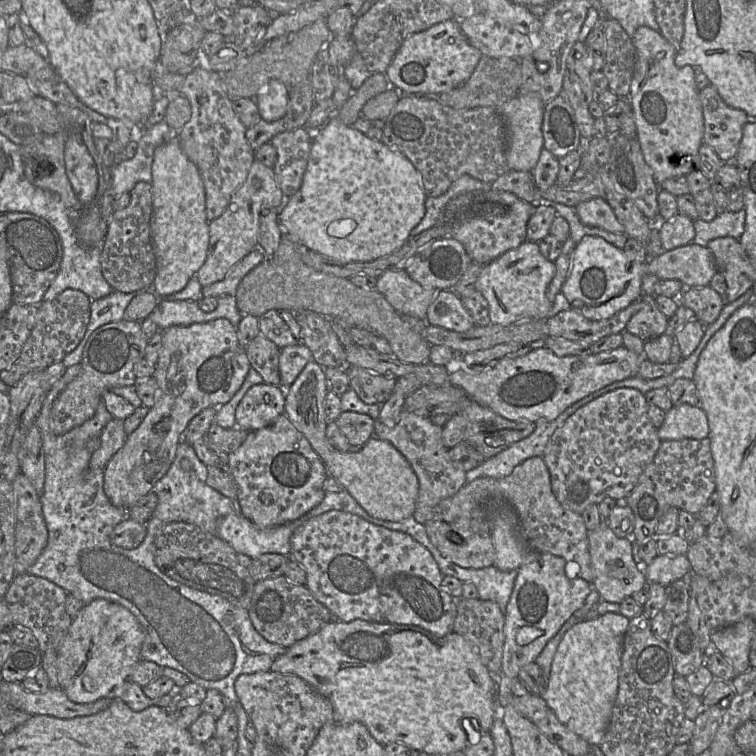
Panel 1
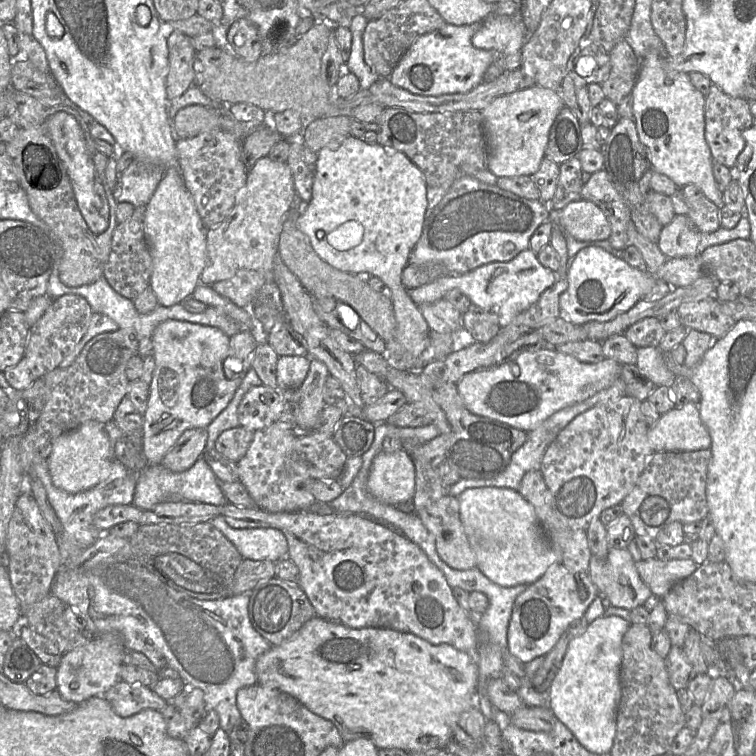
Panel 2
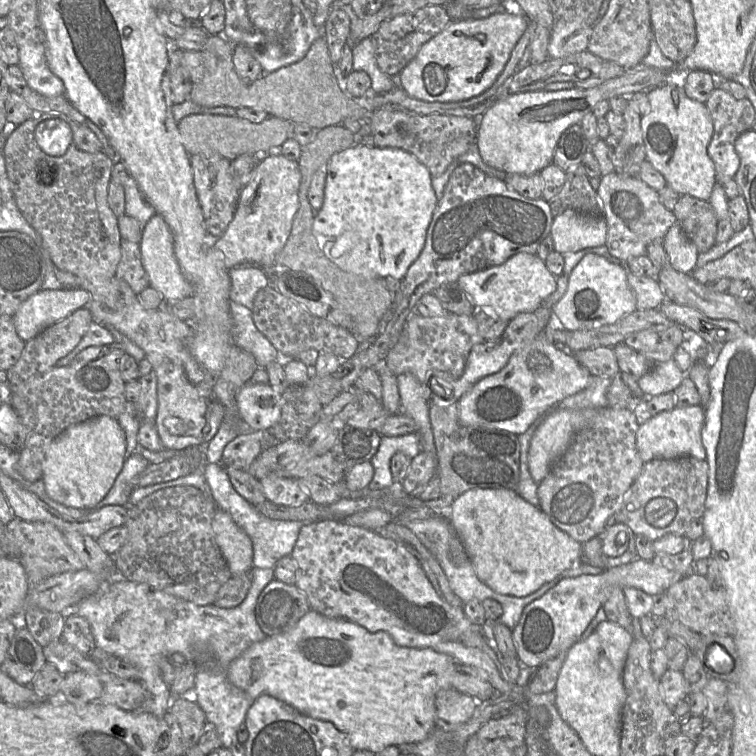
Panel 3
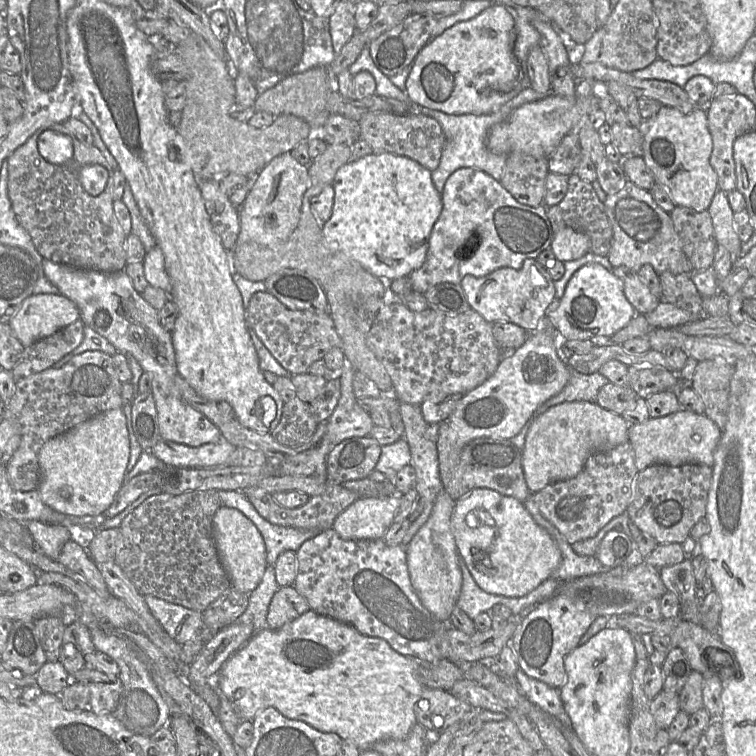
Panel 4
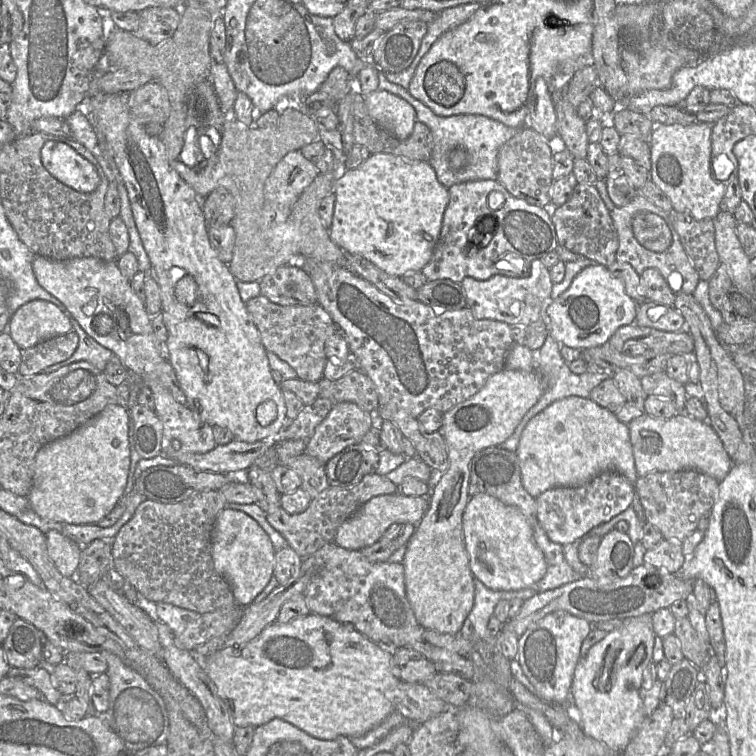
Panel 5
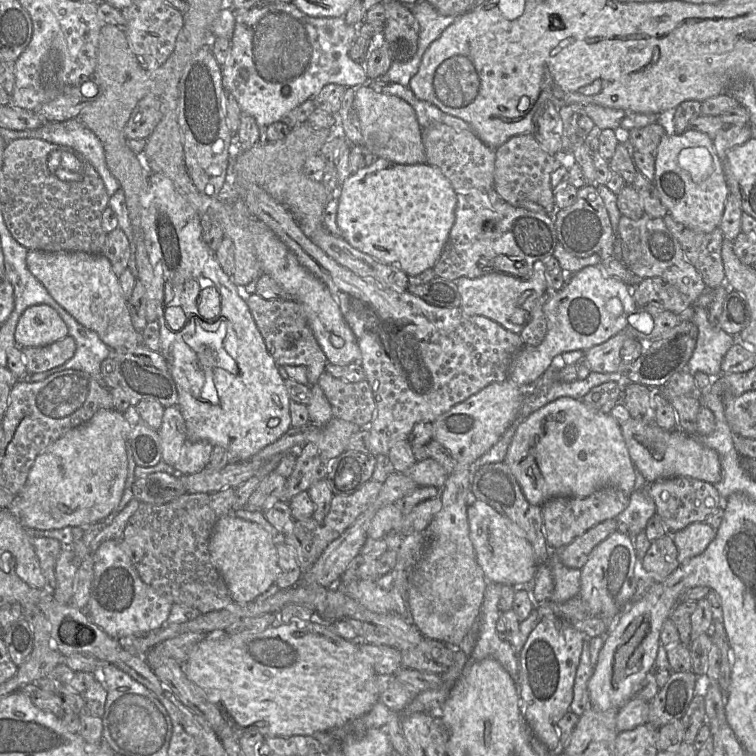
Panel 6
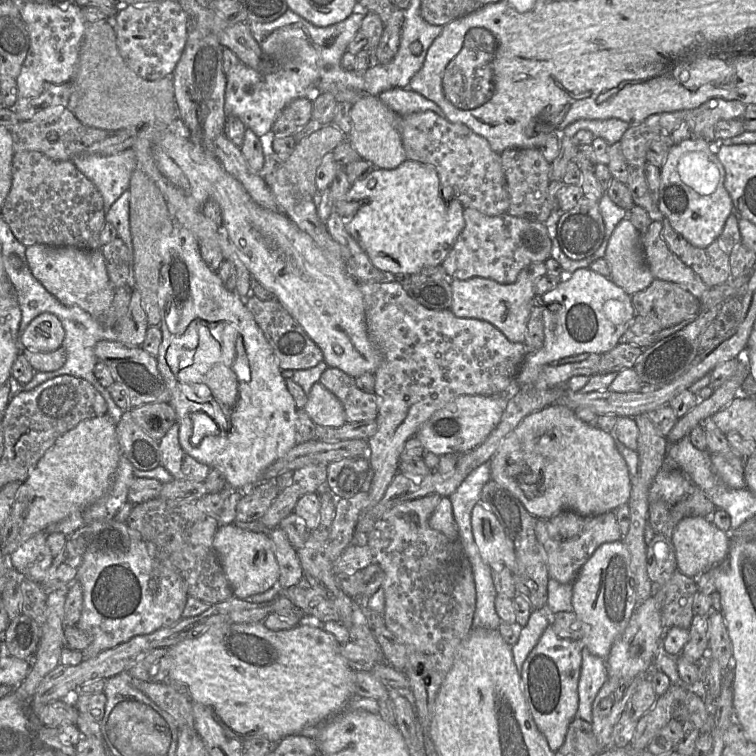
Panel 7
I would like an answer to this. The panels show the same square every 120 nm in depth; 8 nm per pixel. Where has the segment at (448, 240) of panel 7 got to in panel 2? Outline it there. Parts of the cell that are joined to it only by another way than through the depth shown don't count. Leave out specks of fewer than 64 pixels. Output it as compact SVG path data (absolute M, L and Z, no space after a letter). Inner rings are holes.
M351 135L338 149L332 150L326 146L317 153L312 198L297 218L298 229L308 236L322 260L343 272L376 276L384 282L394 309L397 340L415 357L420 357L427 348L430 329L420 307L413 302L402 284L402 272L422 235L427 205L425 176L403 152L378 142L369 144Z

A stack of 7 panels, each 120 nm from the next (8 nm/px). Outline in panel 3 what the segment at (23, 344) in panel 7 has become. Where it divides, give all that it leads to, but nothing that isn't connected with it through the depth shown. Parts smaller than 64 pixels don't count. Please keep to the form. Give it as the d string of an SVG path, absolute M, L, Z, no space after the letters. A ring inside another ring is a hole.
M83 289L39 290L13 315L16 332L27 342L47 327L86 307L90 301L91 294Z

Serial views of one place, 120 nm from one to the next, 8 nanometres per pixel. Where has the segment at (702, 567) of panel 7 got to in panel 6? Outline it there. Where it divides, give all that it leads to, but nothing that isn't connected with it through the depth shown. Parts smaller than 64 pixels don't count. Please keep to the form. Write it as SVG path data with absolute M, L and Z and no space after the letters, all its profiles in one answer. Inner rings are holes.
M697 522L671 535L677 547L678 561L683 564L705 551L714 540L716 530L705 522Z

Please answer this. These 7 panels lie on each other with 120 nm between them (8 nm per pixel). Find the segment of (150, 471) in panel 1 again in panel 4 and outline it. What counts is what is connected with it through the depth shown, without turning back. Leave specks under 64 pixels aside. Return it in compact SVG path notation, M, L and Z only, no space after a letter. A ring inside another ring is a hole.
M47 259L43 261L43 270L46 278L58 288L60 294L76 304L80 319L86 326L105 337L118 352L132 354L143 371L151 375L152 394L163 440L191 447L220 440L222 434L219 428L181 398L175 382L178 370L172 334L161 326L158 311L134 289L131 279L124 271L105 273L78 269Z

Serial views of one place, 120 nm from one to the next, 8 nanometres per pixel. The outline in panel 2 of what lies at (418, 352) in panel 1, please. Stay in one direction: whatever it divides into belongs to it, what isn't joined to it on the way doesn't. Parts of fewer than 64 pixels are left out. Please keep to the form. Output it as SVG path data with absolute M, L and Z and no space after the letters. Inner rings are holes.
M295 191L292 209L285 219L279 238L279 257L298 278L301 285L313 298L333 298L338 303L350 306L372 330L385 342L383 356L388 365L400 370L420 371L423 368L422 354L415 357L407 351L396 337L396 319L392 301L388 293L373 290L367 283L367 276L359 276L338 270L322 260L313 249L308 236L297 227L297 218L306 205Z

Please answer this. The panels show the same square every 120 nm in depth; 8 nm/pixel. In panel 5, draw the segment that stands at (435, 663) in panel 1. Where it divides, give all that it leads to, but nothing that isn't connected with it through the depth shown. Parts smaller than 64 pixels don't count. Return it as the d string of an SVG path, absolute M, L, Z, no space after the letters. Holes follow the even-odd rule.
M310 613L307 616L295 619L289 623L273 623L267 626L258 636L239 647L223 647L206 660L202 660L202 668L214 683L219 697L229 711L231 720L236 728L264 725L272 719L282 719L303 730L312 737L322 740L333 740L339 736L358 737L371 731L381 724L393 711L391 691L401 681L393 672L392 650L378 645L354 629L348 629L344 624L328 617Z

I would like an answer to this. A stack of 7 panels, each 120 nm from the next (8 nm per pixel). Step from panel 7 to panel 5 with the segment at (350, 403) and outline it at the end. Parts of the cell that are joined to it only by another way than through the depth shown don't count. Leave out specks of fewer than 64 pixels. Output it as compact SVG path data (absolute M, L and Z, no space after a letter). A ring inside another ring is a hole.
M355 369L337 380L322 378L318 383L319 396L329 399L333 404L352 402L373 414L379 408L376 387L361 370Z

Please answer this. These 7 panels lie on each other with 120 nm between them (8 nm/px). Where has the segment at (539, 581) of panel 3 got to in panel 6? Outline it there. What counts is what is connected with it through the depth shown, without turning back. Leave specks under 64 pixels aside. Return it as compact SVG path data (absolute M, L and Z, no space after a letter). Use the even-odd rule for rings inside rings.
M479 499L470 501L467 517L470 539L477 563L484 572L486 584L487 581L511 586L530 583L538 564L525 532L513 521Z

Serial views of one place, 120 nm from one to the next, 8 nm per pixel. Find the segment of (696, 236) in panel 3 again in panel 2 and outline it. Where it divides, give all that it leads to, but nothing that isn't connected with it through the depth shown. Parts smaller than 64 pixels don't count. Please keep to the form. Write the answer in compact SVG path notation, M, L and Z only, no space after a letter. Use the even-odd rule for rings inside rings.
M695 184L682 188L688 206L687 216L701 233L713 233L720 228L720 209Z

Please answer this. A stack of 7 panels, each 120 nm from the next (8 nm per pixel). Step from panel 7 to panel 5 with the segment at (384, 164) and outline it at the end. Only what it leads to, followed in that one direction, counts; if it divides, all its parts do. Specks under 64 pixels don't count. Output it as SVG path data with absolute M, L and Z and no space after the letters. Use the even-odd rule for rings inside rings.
M386 90L363 96L370 117L397 139L410 136L417 120L414 107L405 99Z

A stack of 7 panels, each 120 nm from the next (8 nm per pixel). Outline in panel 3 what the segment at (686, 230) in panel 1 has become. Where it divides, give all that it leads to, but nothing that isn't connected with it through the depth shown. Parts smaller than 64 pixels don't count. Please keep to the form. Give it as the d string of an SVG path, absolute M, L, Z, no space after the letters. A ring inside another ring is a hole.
M677 222L669 228L662 243L669 262L675 270L691 274L697 268L699 252Z

